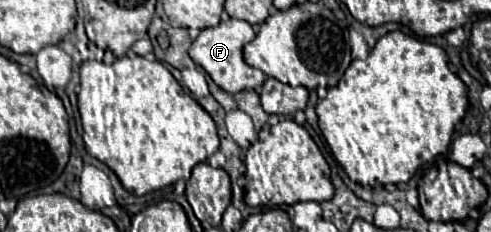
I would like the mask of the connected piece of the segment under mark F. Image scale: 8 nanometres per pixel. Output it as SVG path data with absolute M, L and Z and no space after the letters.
M229 18L227 22L221 22L213 28L205 28L201 30L201 34L197 36L197 40L191 44L191 58L195 64L199 64L217 86L221 86L227 92L239 92L239 90L253 90L257 86L263 84L265 74L261 70L251 68L249 64L245 64L243 60L243 46L245 42L251 42L255 38L255 32L251 28L249 22L243 20L235 20Z

